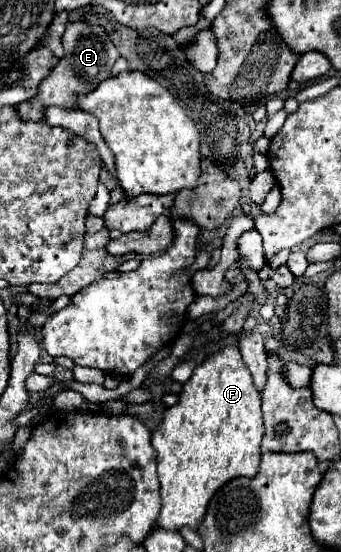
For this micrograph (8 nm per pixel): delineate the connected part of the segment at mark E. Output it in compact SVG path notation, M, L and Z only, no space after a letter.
M68 22L66 32L62 36L62 48L64 56L58 60L58 64L52 68L52 74L40 82L40 94L32 98L32 102L22 102L18 106L18 114L22 120L42 120L42 110L46 106L60 106L60 108L74 108L76 106L76 94L86 94L92 88L96 88L102 80L106 80L112 72L114 62L120 58L118 48L108 38L108 32L104 26L94 26L88 22Z

